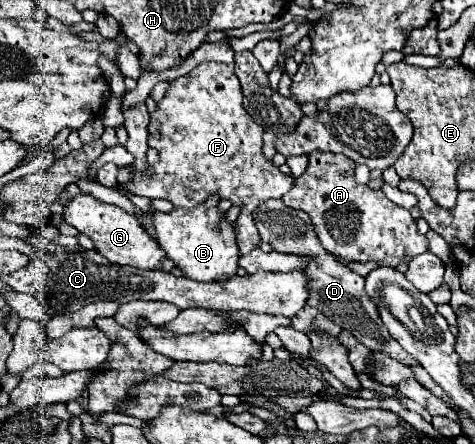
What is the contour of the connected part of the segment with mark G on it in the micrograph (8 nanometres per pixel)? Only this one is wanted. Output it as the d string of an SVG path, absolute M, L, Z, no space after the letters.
M80 193L64 207L64 221L76 227L80 233L88 235L96 243L98 253L116 265L130 265L136 269L162 269L162 259L166 259L166 253L158 241L142 227L136 215L126 213L116 205L108 205L88 193Z

